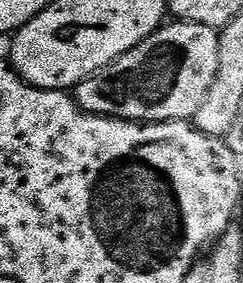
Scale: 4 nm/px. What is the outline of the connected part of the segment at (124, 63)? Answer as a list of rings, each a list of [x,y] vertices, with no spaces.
[[[168,22],[149,37],[145,37],[141,45],[129,49],[129,53],[114,59],[105,69],[80,81],[73,89],[73,98],[83,111],[91,115],[105,115],[109,119],[128,119],[131,123],[194,120],[197,109],[201,109],[201,101],[205,101],[205,96],[213,85],[213,77],[217,77],[219,36],[220,32],[209,25]]]

